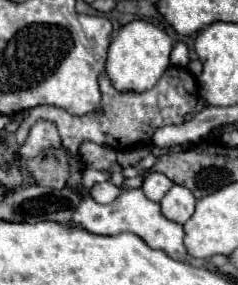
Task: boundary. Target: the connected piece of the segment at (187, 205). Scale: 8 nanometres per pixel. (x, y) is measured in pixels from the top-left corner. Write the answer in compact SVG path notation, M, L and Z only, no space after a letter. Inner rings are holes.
M175 184L161 200L163 216L177 224L185 224L191 218L193 210L195 210L195 196L191 196L191 192L187 192L187 188L179 184Z

